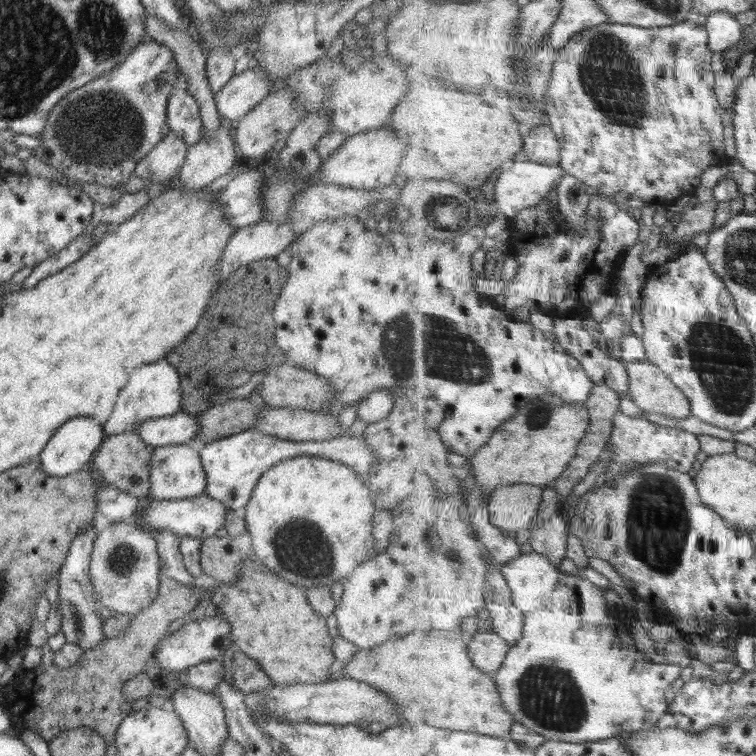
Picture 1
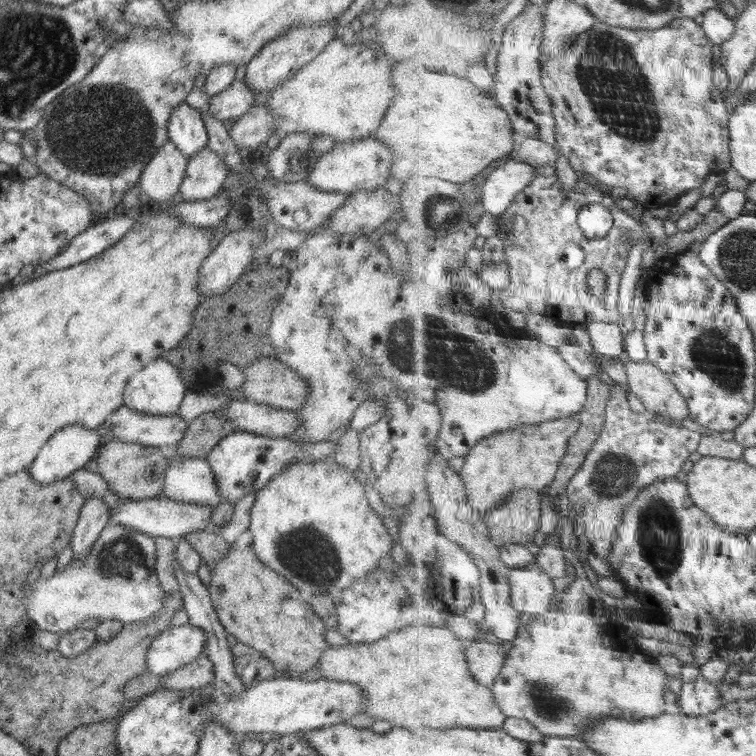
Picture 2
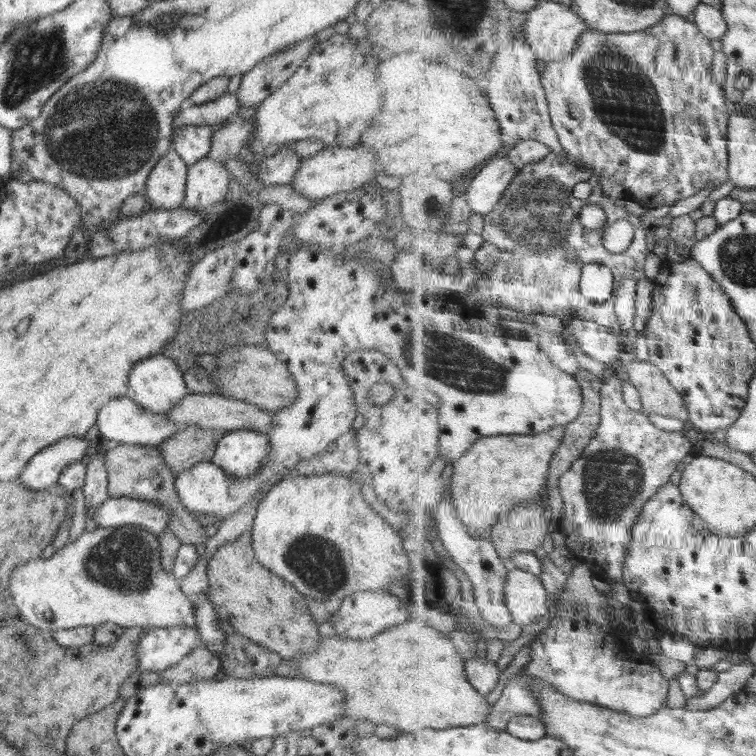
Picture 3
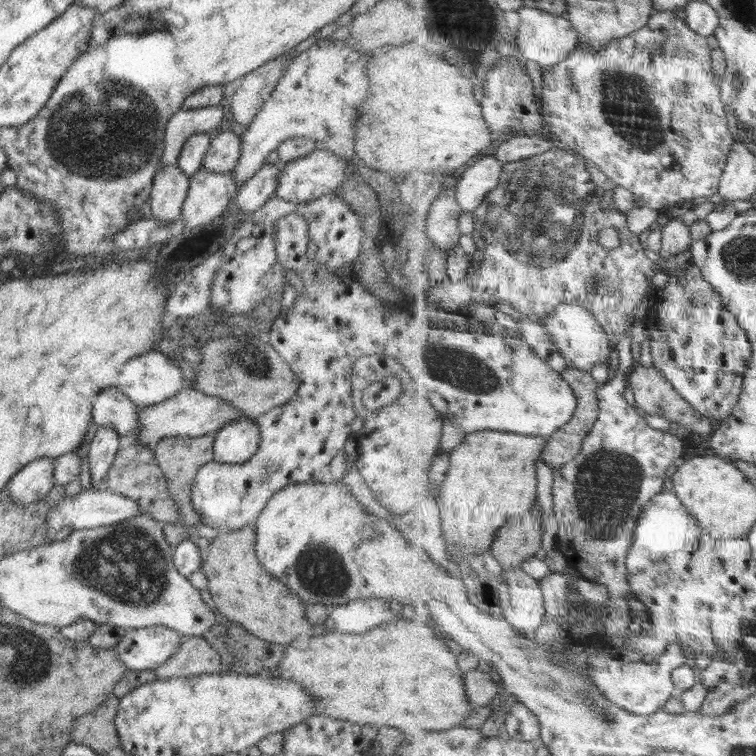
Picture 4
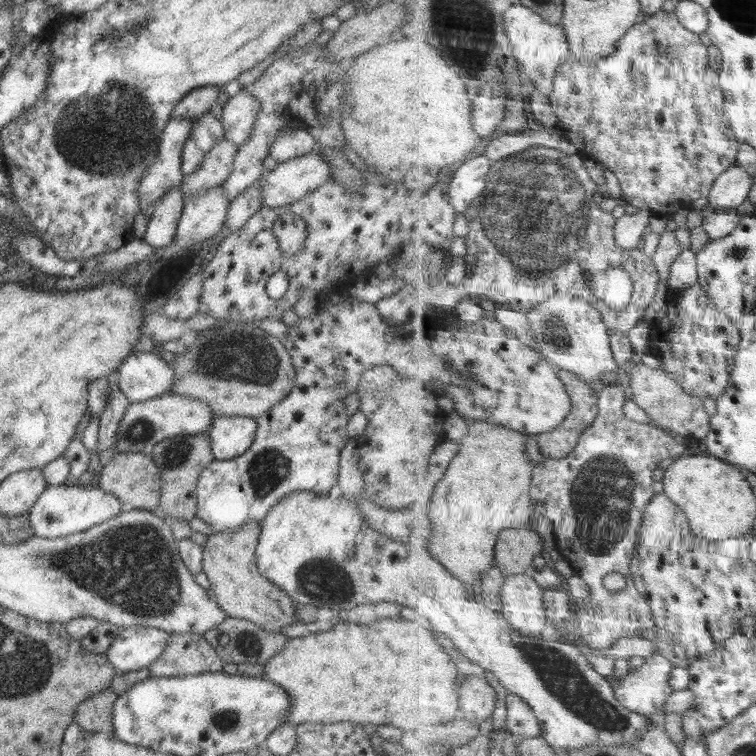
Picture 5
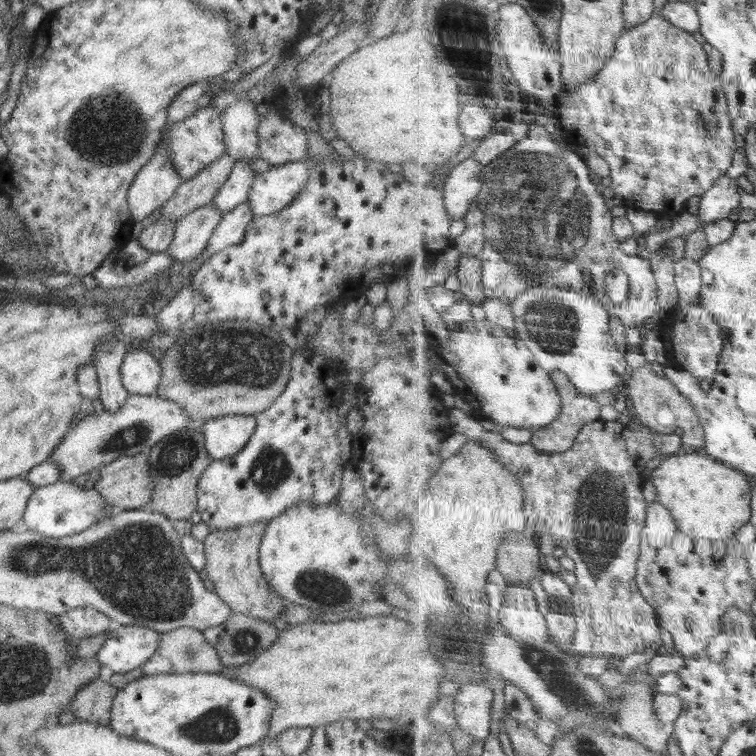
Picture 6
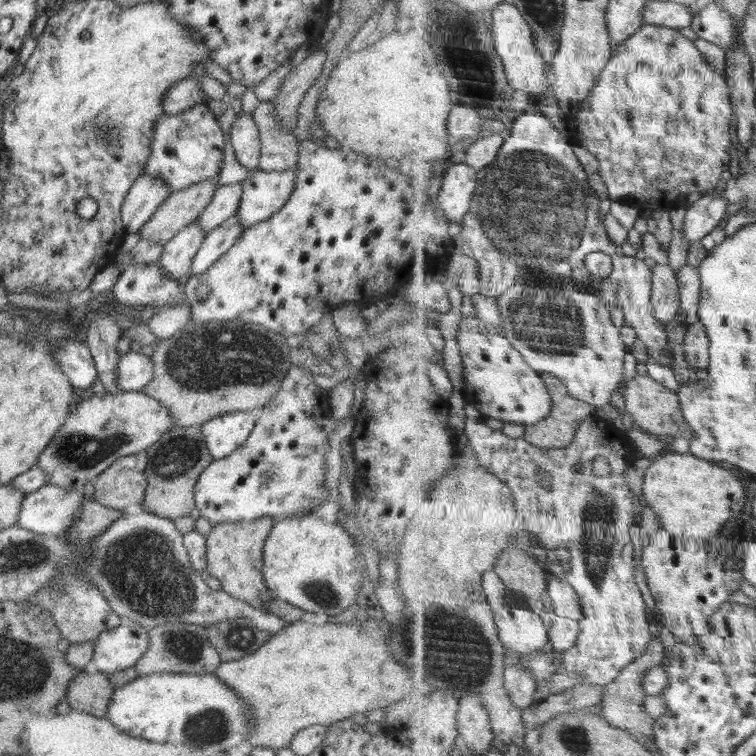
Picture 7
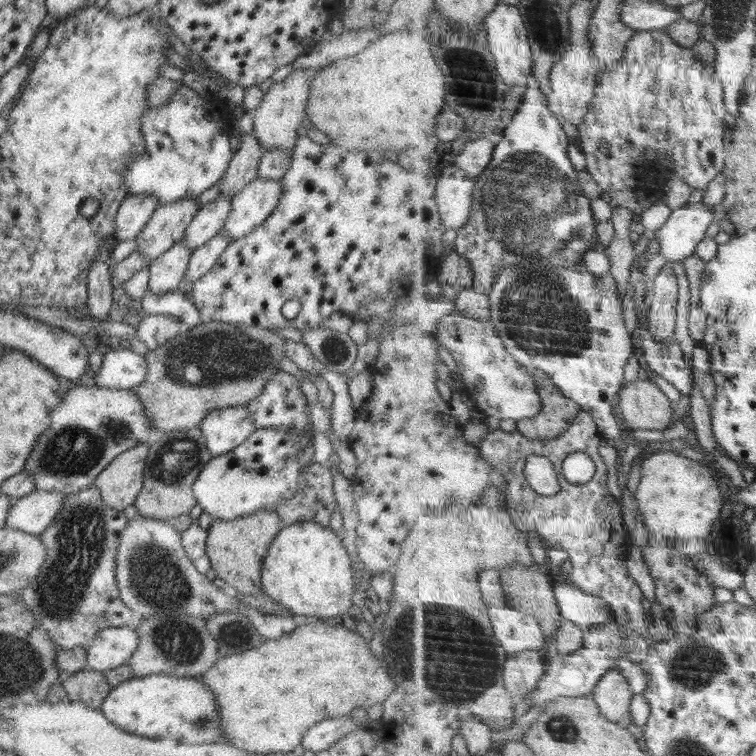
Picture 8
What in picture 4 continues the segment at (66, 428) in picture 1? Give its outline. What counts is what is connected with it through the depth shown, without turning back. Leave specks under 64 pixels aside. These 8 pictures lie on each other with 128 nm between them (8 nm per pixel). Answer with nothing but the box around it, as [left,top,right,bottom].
[4,458,55,504]

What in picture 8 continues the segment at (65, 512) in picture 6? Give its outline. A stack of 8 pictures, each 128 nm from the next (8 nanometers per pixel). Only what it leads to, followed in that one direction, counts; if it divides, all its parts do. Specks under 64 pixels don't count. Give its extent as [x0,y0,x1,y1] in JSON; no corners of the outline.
[6,489,64,537]

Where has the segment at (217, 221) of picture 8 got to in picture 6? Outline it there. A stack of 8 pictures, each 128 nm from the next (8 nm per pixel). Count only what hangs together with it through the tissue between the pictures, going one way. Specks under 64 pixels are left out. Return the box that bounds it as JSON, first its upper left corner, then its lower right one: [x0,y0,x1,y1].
[212,160,256,215]

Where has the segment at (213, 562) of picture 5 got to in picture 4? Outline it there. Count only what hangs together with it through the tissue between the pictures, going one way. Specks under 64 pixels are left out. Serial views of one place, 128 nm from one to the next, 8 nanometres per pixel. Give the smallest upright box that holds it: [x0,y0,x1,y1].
[202,526,313,646]

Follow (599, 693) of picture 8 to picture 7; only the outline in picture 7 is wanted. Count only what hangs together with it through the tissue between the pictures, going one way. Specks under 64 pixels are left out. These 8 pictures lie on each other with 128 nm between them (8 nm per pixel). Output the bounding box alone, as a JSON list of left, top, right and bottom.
[602,635,666,739]

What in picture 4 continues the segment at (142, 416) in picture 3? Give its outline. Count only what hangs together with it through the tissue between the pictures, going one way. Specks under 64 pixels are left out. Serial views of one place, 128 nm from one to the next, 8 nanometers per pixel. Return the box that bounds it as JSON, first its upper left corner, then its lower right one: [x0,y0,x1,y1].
[93,387,140,438]

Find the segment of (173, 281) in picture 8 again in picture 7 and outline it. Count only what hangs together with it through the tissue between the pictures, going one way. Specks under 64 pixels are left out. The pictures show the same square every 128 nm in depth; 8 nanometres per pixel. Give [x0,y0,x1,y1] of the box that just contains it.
[158,220,205,281]

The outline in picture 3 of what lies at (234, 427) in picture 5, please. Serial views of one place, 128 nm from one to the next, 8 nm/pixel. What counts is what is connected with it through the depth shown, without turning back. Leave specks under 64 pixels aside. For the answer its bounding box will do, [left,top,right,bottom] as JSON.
[211,429,270,480]

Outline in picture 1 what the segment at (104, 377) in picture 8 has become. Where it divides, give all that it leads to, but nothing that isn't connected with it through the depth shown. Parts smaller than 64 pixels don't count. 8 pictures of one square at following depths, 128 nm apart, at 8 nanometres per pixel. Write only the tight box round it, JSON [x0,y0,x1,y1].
[102,360,182,435]

